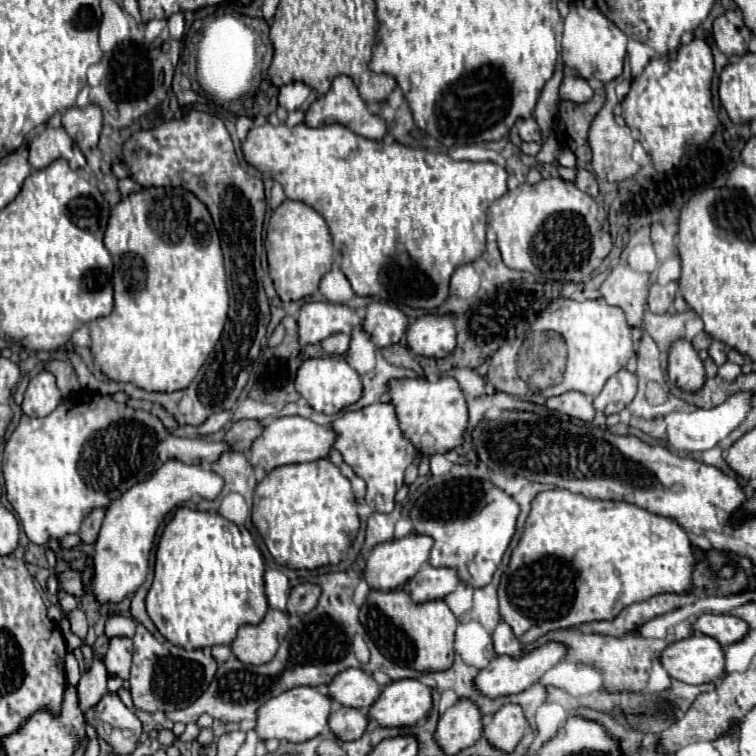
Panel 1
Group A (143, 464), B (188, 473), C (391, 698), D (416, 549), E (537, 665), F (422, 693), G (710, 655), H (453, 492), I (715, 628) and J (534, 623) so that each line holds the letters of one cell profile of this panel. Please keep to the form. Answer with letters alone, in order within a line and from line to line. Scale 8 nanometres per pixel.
A
B
C F
D
E
G
H
I
J

